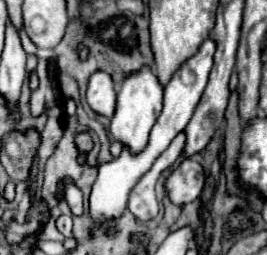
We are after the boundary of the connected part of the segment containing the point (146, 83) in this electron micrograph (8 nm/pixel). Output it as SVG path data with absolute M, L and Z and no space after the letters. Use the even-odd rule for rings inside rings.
M144 66L136 74L128 76L118 92L116 112L114 112L114 118L110 120L110 128L108 128L112 140L120 142L122 146L128 146L128 150L132 150L132 154L140 154L140 150L144 150L144 146L148 144L150 130L152 130L156 118L160 116L160 110L162 110L162 86L160 86L156 74L152 72L152 68Z

